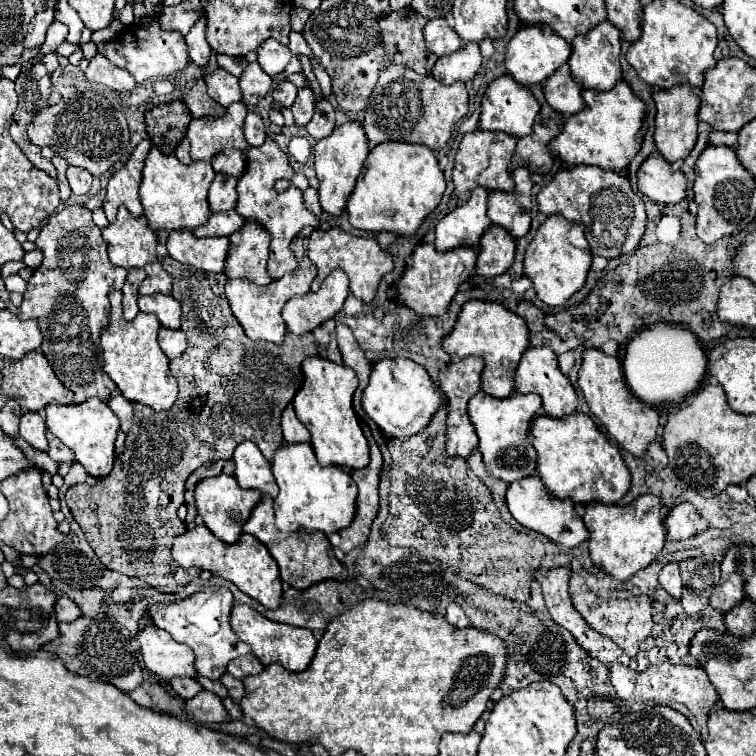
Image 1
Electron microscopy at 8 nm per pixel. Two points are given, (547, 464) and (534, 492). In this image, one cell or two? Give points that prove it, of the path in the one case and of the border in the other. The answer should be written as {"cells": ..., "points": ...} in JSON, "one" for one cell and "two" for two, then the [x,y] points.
{"cells":"two","points":[[536,474],[539,475],[542,484],[549,490],[549,493],[562,500],[570,499],[575,504]]}

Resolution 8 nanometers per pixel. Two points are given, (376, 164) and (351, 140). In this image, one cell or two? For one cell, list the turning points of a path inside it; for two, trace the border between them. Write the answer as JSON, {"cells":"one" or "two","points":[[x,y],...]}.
{"cells":"two","points":[[345,211],[347,199],[354,191],[356,180],[363,172],[371,147]]}

